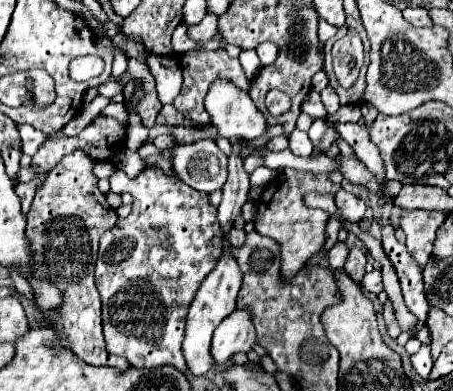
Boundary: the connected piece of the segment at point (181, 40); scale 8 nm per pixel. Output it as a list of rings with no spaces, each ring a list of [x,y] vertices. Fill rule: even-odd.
[[[182,22],[174,34],[172,34],[172,48],[178,52],[178,54],[184,54],[188,50],[194,50],[196,46],[200,46],[200,42],[192,42],[188,36],[186,36],[186,24]]]

